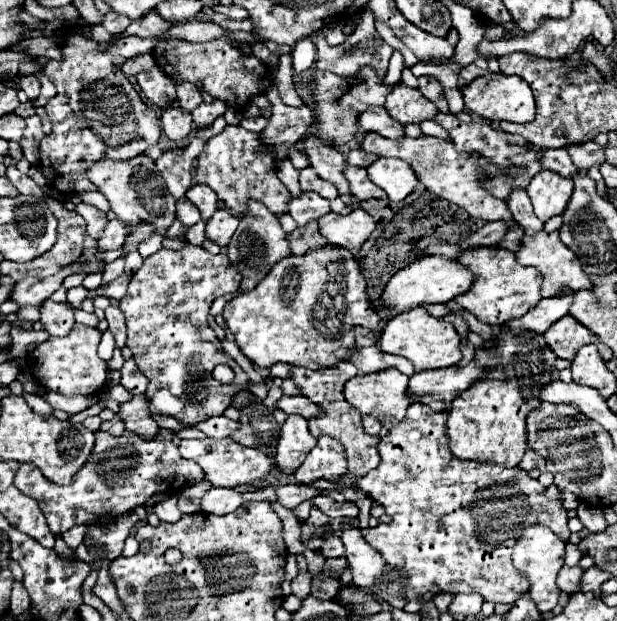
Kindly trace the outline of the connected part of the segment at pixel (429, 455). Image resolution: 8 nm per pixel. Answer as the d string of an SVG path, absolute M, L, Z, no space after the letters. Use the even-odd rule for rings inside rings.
M413 402L409 408L407 408L407 416L389 430L389 434L385 438L381 438L381 464L371 470L367 476L363 476L359 480L359 488L375 502L383 504L385 506L385 512L387 516L391 516L391 522L389 524L379 524L375 528L363 528L361 534L363 538L369 542L369 546L373 546L379 554L383 554L385 558L385 564L389 566L389 572L383 574L381 582L377 582L377 586L381 586L381 590L385 590L387 594L399 594L403 590L405 594L405 600L407 602L413 602L413 600L421 600L421 598L431 598L435 594L481 594L485 602L513 602L517 600L523 592L529 590L529 582L517 574L517 570L513 568L511 564L511 540L517 538L527 526L533 526L533 524L543 524L543 526L549 526L563 542L569 540L569 528L567 528L567 510L563 508L561 500L551 500L547 498L545 494L545 486L541 486L539 480L527 476L527 472L521 472L521 468L505 468L505 466L493 466L493 462L469 462L469 460L461 460L461 458L455 458L449 450L449 436L445 434L445 426L447 426L447 412L435 412L431 410L427 404L421 404L421 402Z

